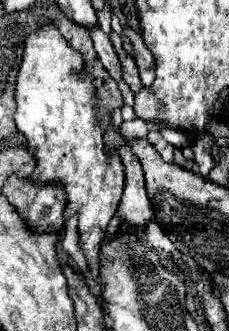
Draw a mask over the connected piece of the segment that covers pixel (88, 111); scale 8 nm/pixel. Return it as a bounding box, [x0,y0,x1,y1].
[16,22,124,278]

